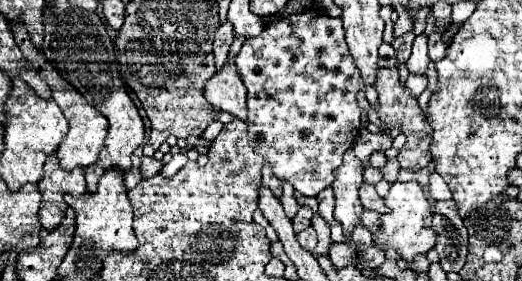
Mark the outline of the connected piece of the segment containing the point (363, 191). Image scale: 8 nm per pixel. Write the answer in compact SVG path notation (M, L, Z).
M363 183L359 187L359 199L361 199L365 209L371 209L371 211L377 211L377 213L385 213L387 211L387 207L381 201L381 197L375 193L375 187L369 185L369 183Z

